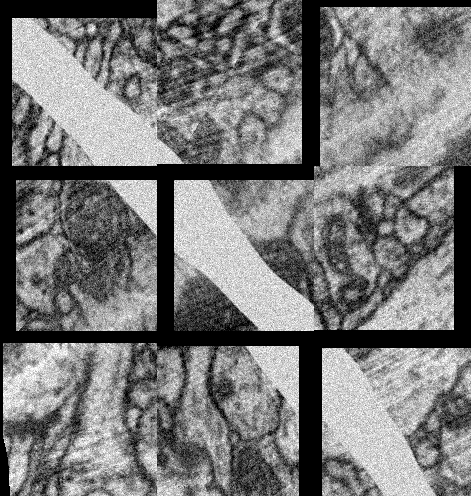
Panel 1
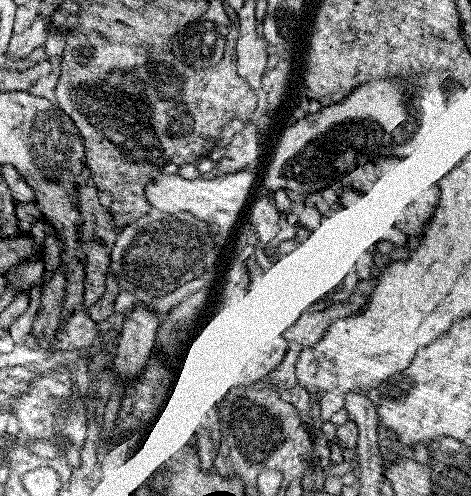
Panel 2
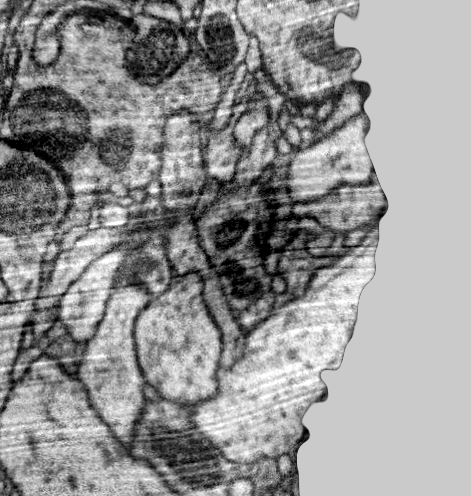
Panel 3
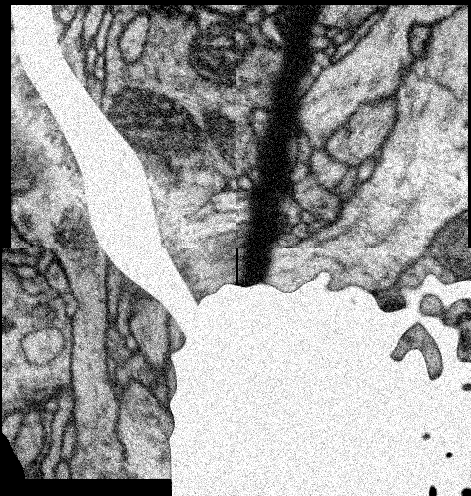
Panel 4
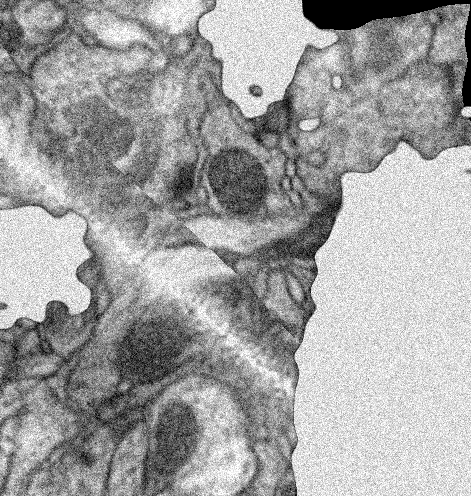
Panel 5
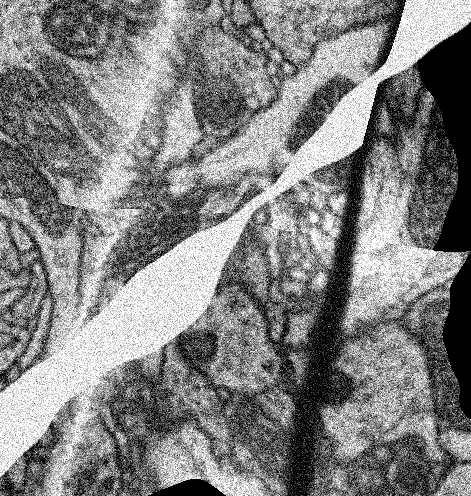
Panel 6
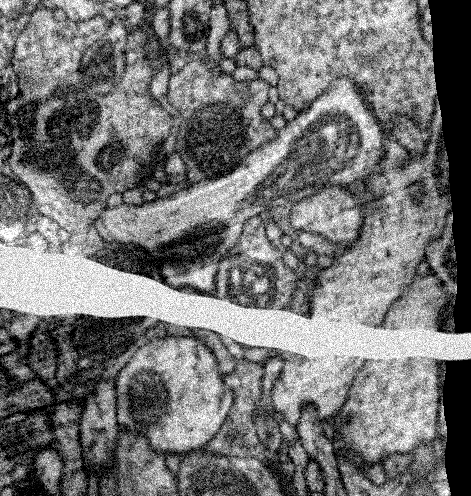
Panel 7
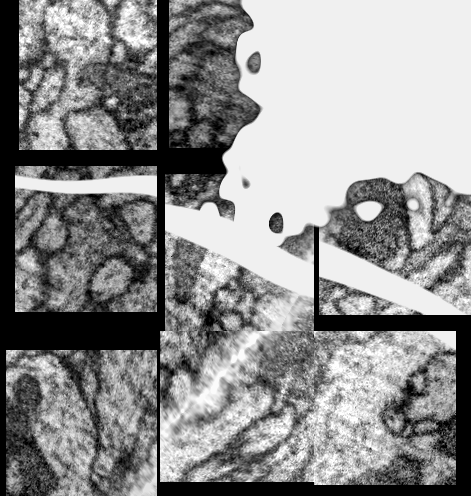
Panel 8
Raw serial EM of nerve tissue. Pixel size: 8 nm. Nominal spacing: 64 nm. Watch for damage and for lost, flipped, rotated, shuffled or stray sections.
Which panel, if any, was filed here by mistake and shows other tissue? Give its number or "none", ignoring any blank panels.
8

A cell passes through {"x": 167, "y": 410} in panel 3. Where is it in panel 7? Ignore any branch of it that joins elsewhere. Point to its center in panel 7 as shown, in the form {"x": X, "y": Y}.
{"x": 219, "y": 494}

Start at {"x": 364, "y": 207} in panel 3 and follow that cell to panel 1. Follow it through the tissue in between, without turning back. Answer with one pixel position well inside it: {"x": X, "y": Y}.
{"x": 441, "y": 200}

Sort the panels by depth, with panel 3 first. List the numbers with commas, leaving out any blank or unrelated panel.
3, 4, 1, 6, 2, 7, 5

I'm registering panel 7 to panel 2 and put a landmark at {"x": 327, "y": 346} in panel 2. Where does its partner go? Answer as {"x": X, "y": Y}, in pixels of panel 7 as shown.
{"x": 270, "y": 389}

